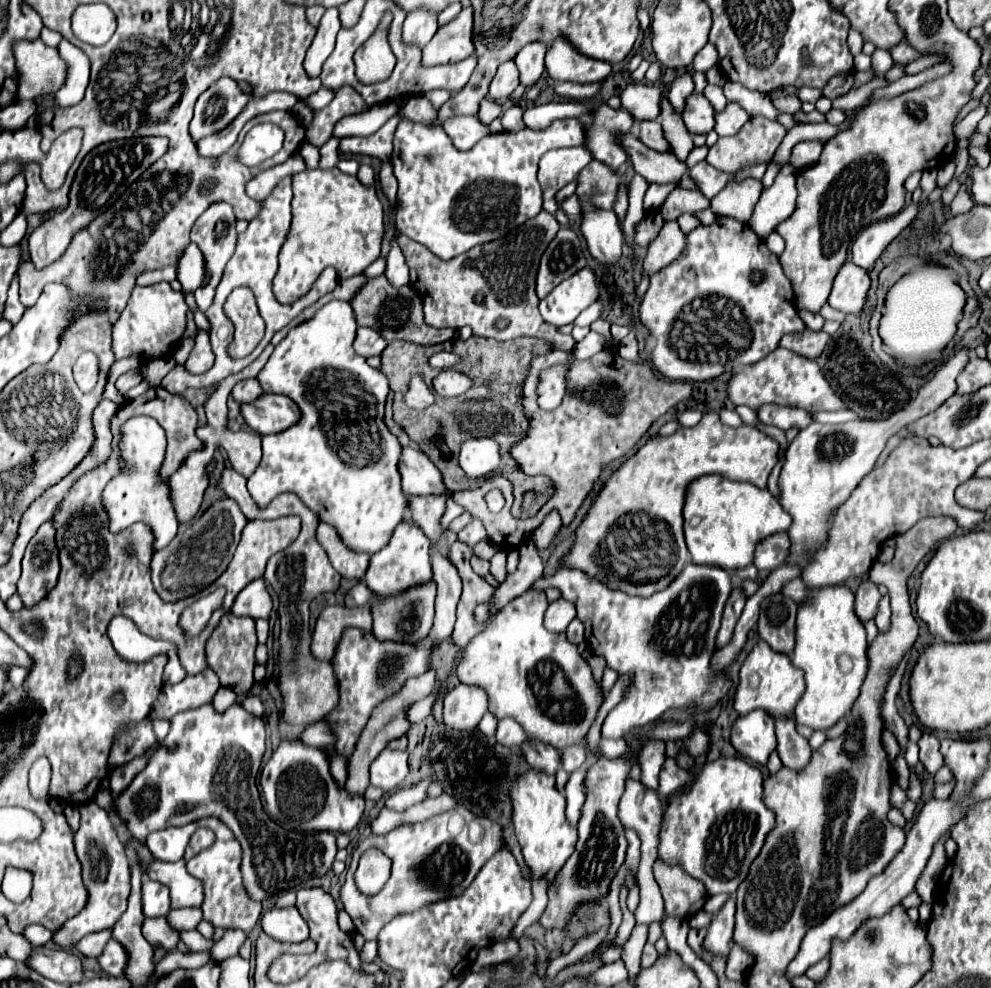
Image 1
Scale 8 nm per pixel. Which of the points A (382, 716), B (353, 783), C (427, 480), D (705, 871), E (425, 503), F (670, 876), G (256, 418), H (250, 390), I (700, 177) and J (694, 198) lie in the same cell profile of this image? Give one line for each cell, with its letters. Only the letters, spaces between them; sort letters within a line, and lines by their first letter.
A B
C
D
E
F
G
H
I
J

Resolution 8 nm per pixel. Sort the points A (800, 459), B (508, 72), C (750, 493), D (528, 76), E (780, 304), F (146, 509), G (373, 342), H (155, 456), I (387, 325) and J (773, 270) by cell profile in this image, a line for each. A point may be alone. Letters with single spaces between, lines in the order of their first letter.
A
B
C
D
E J
F H
G
I

